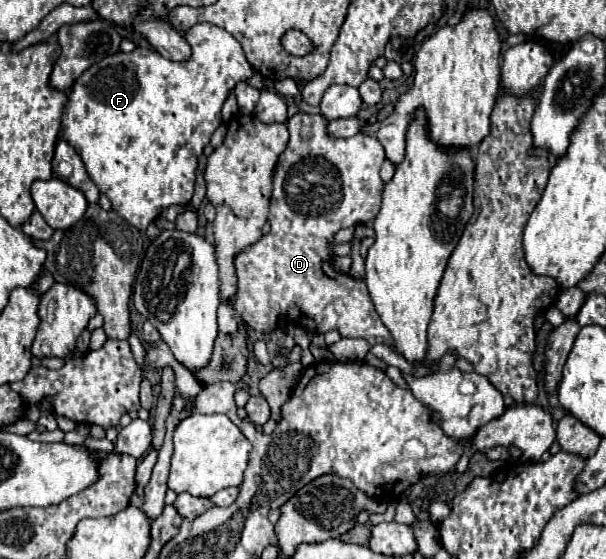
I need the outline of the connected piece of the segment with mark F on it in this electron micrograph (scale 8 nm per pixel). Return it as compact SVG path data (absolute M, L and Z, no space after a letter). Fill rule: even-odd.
M195 24L183 38L191 46L191 56L183 62L167 60L155 50L137 46L129 54L117 52L93 64L73 84L63 114L61 138L65 138L81 156L87 174L111 200L113 210L139 230L147 230L147 224L165 208L173 204L185 206L191 200L197 160L209 144L211 134L221 124L221 108L235 84L253 76L253 68L245 60L241 44L223 28Z

